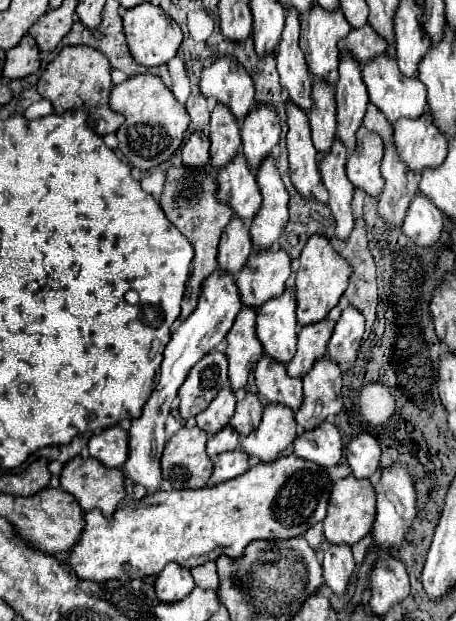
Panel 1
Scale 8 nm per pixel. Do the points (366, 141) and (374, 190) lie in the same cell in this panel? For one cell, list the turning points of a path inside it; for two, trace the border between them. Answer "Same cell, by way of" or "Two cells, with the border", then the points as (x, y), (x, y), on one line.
Same cell, by way of (365, 166)

